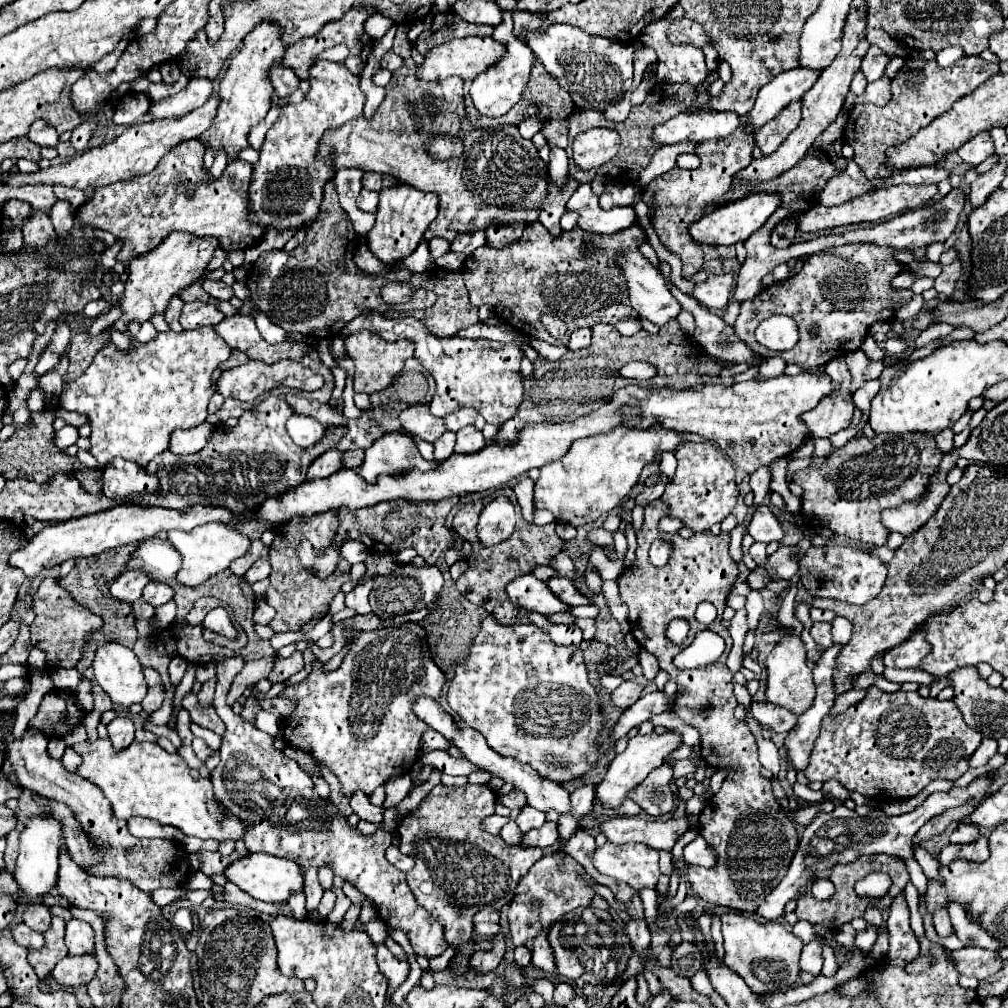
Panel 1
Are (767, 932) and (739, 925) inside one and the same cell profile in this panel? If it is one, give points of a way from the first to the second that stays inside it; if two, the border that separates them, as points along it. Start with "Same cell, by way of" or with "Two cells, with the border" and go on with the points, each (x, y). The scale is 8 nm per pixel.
Same cell, by way of (753, 933)

